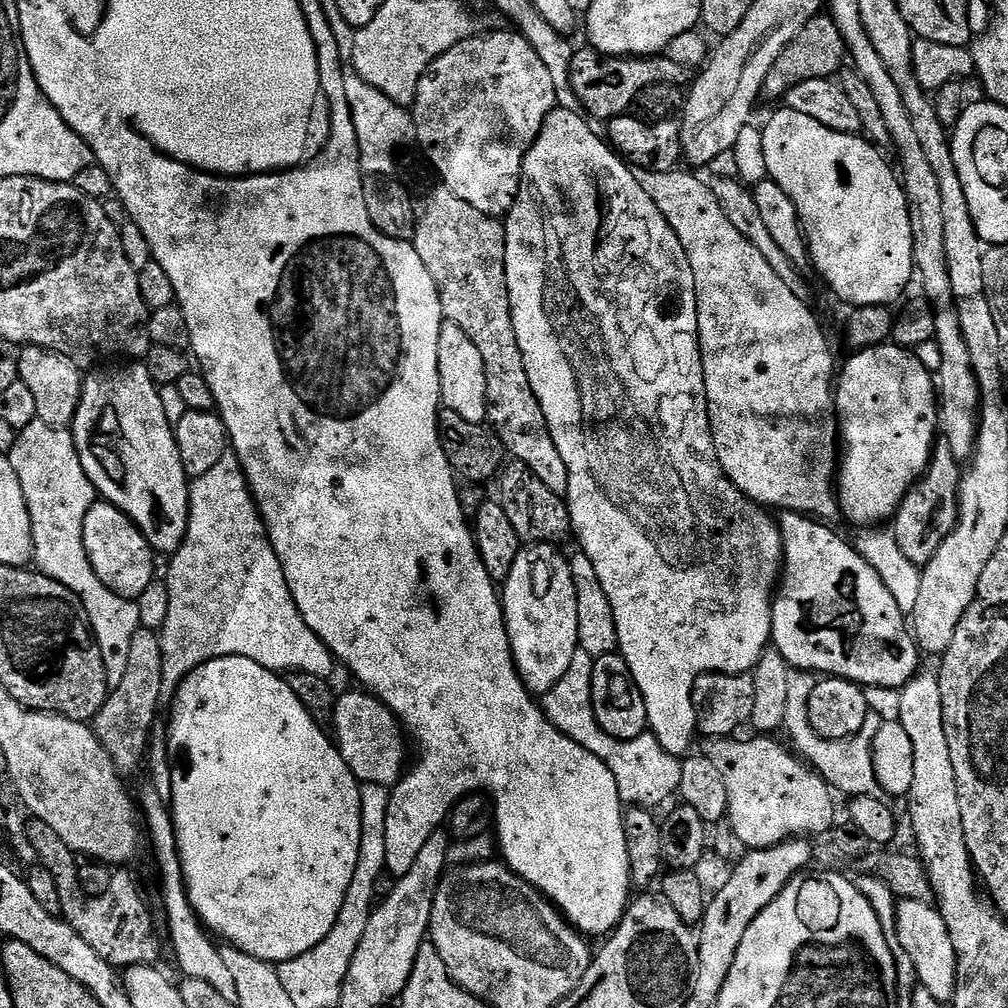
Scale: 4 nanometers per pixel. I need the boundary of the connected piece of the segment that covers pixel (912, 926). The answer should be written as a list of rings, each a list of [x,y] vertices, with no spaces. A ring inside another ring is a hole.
[[[911,900],[907,903],[908,910],[904,908],[897,911],[899,926],[897,933],[900,941],[907,948],[911,964],[913,963],[917,974],[925,987],[945,1006],[953,1003],[958,988],[960,975],[960,959],[958,958],[945,919],[939,909],[927,901]]]

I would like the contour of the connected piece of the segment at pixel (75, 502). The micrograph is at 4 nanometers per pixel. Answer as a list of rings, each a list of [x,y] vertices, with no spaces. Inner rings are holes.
[[[37,416],[17,433],[8,455],[24,488],[33,527],[39,537],[48,538],[46,550],[35,549],[35,569],[68,587],[81,598],[94,642],[104,654],[108,678],[90,680],[84,672],[80,675],[78,672],[68,672],[63,678],[68,681],[70,692],[51,692],[45,686],[38,686],[26,689],[23,699],[36,708],[55,706],[69,710],[77,719],[90,720],[99,713],[124,680],[131,642],[135,632],[141,627],[141,608],[137,601],[127,600],[116,593],[102,576],[98,576],[88,561],[82,540],[86,538],[89,510],[97,503],[98,496],[80,452],[72,442],[71,434],[62,428],[65,427],[54,423],[51,417]],[[90,686],[94,686],[93,690]]]

